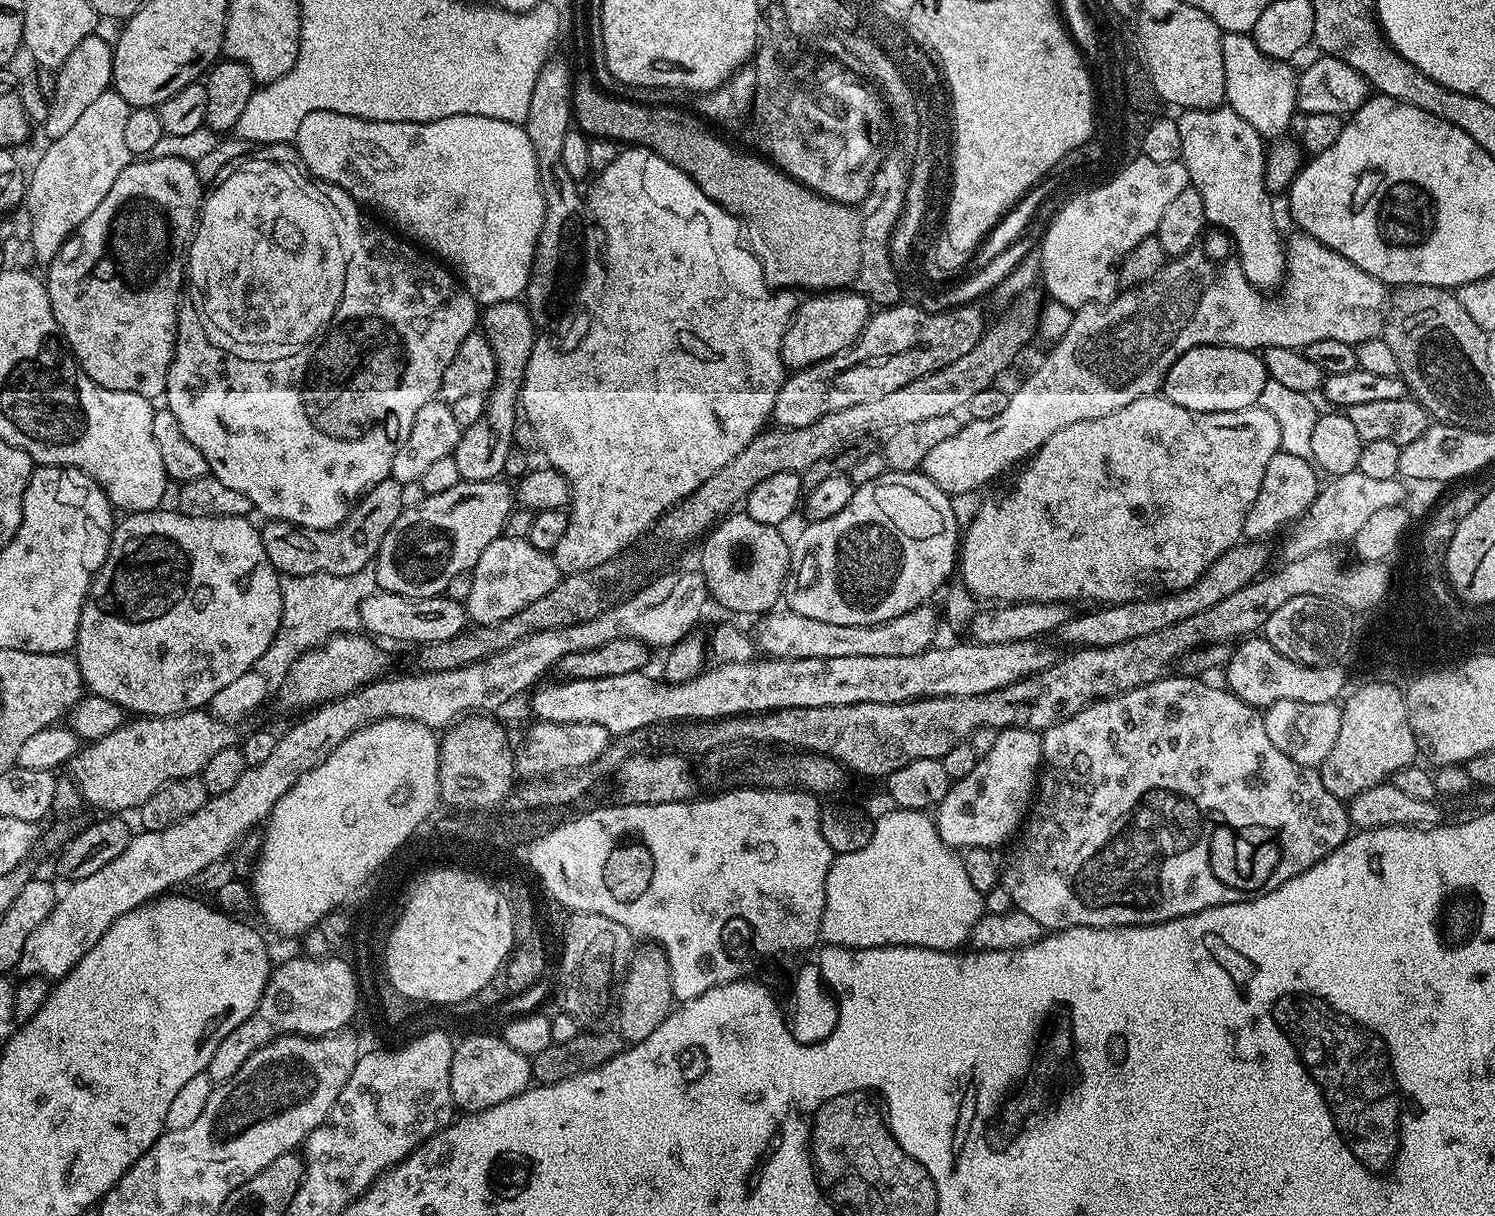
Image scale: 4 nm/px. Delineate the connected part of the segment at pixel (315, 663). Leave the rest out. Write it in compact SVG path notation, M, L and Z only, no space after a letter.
M341 634L332 636L318 648L311 648L294 662L287 678L278 685L281 706L292 712L299 708L312 710L330 700L341 700L366 684L373 684L389 671L388 656L379 646L375 639L364 634Z

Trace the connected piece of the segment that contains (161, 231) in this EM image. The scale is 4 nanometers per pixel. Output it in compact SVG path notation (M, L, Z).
M152 156L151 158L136 158L132 163L126 166L126 170L122 170L122 174L118 174L118 179L114 181L114 186L110 186L110 190L106 194L106 198L102 198L102 202L98 202L98 206L90 213L90 218L86 218L86 222L82 222L80 227L68 237L68 241L62 245L58 250L58 254L47 265L48 276L46 275L46 283L48 286L48 297L50 298L50 310L54 314L54 318L58 322L60 327L60 335L65 344L68 345L68 349L72 351L76 361L80 364L80 368L89 378L94 381L98 386L102 386L106 390L122 390L123 392L129 392L130 394L142 394L142 398L155 401L158 398L164 396L164 391L168 385L168 371L172 365L172 357L176 354L176 338L178 335L178 329L176 329L176 319L180 316L180 296L182 300L182 293L186 288L186 257L188 255L188 246L192 243L192 237L196 230L196 221L200 218L200 206L204 203L204 194L206 191L205 185L200 185L200 176L196 173L197 165L190 160L183 160L182 158L158 158Z

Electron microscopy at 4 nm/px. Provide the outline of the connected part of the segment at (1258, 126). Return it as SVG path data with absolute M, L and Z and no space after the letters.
M1225 32L1222 42L1222 62L1226 74L1224 98L1238 118L1246 118L1254 130L1265 138L1280 136L1292 124L1292 115L1297 115L1296 81L1297 69L1287 60L1268 57L1255 44L1247 32Z

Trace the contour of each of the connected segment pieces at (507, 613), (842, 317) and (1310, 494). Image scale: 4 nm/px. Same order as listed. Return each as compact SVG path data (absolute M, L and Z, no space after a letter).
M501 539L497 544L486 546L486 550L482 550L482 558L478 558L471 573L472 585L466 601L466 611L473 625L493 624L502 622L504 618L510 618L512 614L522 610L530 602L538 602L542 594L550 594L550 590L554 590L554 586L562 579L555 559L549 553L529 548L527 540Z
M828 290L809 296L812 297L805 304L803 301L797 307L782 338L780 357L788 370L809 368L839 352L845 352L868 325L870 301L867 296L851 290Z
M1283 450L1276 452L1266 466L1262 490L1258 490L1258 498L1254 498L1254 506L1250 506L1246 514L1244 536L1249 541L1260 542L1265 539L1263 536L1272 536L1279 528L1287 529L1289 525L1299 520L1320 492L1322 480L1319 478L1321 479L1318 469L1311 460L1297 458L1295 454Z

